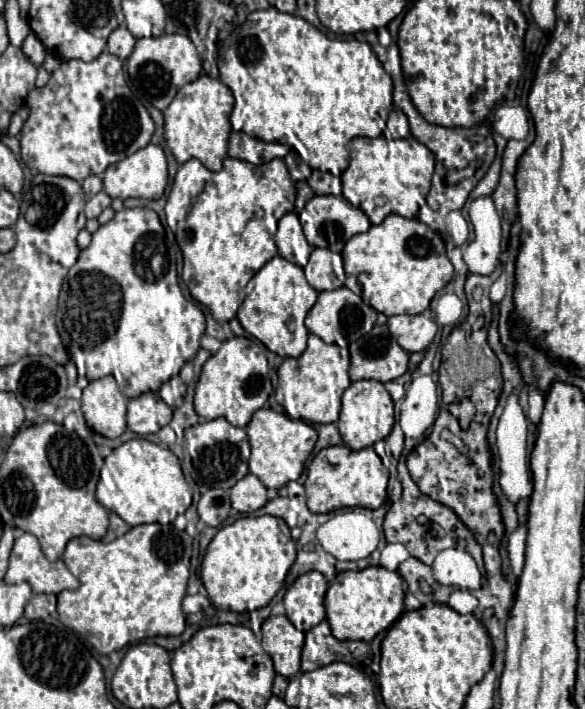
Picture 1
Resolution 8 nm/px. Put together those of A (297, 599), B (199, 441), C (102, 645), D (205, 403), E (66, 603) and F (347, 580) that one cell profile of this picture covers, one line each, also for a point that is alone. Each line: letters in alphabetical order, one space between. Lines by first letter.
A
B
C E
D
F

